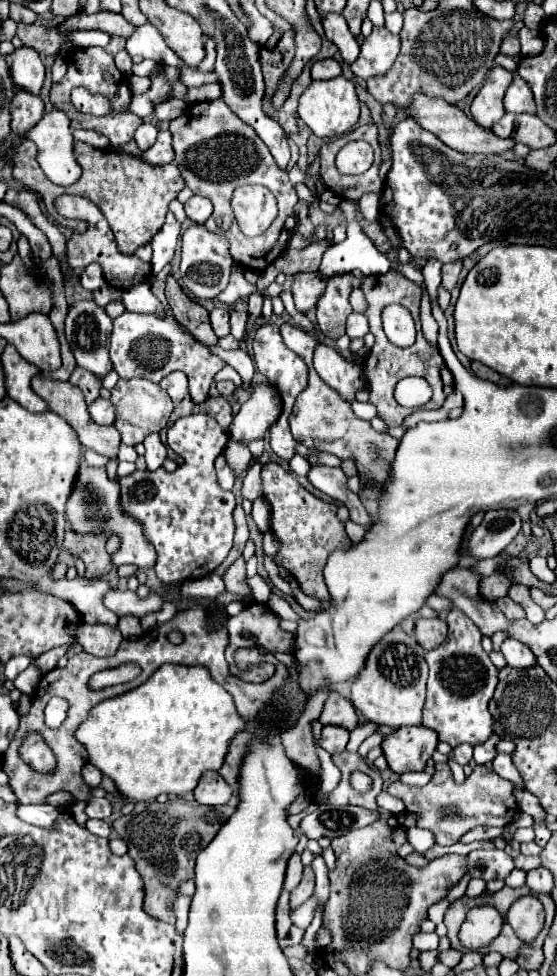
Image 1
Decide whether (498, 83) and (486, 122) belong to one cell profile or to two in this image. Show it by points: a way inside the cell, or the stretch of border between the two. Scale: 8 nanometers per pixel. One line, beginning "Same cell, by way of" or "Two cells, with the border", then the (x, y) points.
Same cell, by way of (492, 103)

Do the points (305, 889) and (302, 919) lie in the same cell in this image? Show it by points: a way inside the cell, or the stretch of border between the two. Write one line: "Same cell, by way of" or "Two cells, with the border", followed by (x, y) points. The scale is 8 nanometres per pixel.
Two cells, with the border (291, 909), (297, 909), (300, 905), (302, 905), (302, 903), (305, 903), (311, 896), (313, 896)

